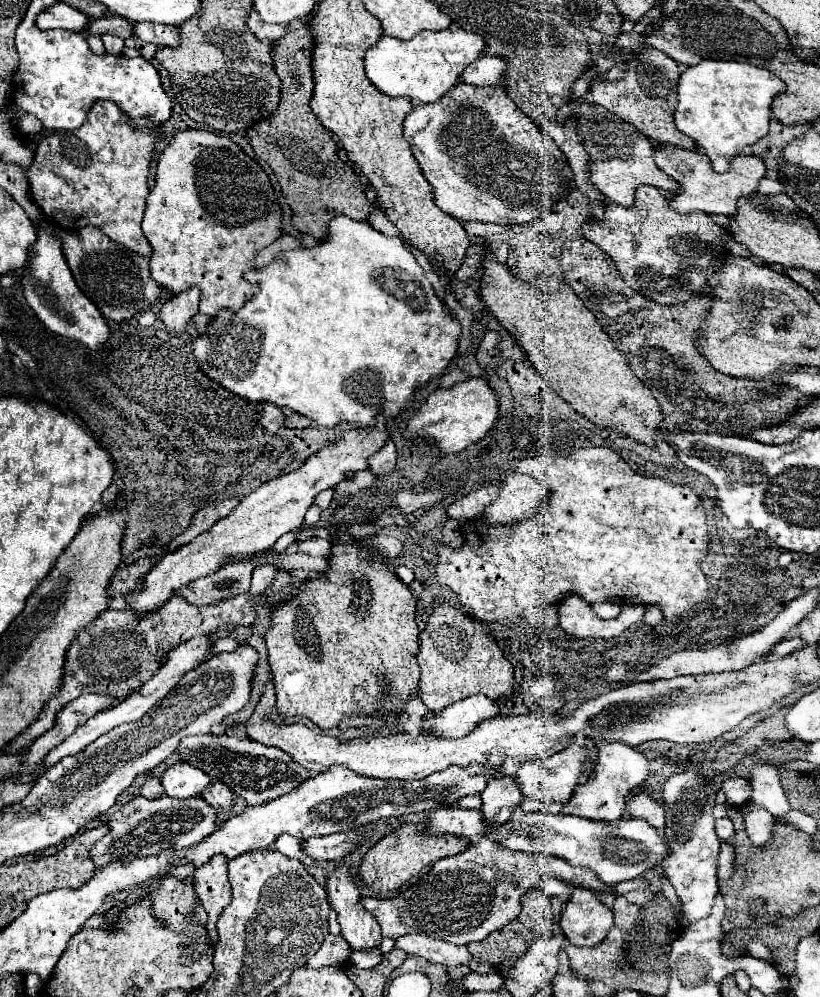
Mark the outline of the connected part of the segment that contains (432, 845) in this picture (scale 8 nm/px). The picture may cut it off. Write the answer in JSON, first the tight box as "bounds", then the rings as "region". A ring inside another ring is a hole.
{"bounds":[360,823,470,895],"region":[[[408,823],[392,833],[388,833],[384,839],[380,839],[376,845],[372,845],[364,861],[360,865],[360,879],[366,883],[366,887],[380,891],[382,895],[396,893],[406,881],[410,881],[414,875],[418,875],[426,865],[434,863],[442,857],[452,857],[462,851],[466,851],[470,845],[470,839],[460,835],[428,835],[428,831],[422,825]]]}

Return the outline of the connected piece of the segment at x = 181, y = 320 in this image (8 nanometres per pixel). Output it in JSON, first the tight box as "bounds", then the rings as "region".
{"bounds":[160,287,200,333],"region":[[[190,287],[186,291],[174,295],[170,301],[166,301],[162,305],[160,317],[168,327],[172,327],[172,331],[184,333],[192,315],[198,313],[198,305],[200,305],[200,289]]]}

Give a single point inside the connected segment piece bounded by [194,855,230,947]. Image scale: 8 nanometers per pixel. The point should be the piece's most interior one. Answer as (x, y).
(212, 886)

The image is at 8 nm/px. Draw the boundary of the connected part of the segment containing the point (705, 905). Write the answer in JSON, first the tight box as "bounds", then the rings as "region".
{"bounds":[661,769,720,921],"region":[[[690,769],[672,775],[662,785],[662,803],[666,807],[666,827],[662,829],[662,835],[668,845],[668,857],[661,862],[661,866],[676,889],[684,911],[684,921],[708,917],[714,896],[719,892],[716,857],[720,851],[720,839],[714,831],[714,797],[716,793],[710,789],[704,775]]]}

